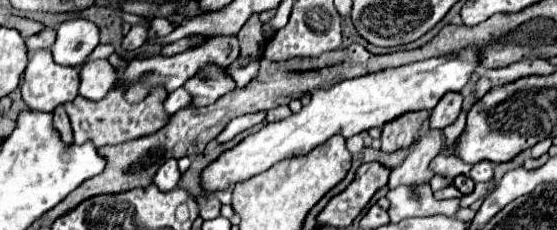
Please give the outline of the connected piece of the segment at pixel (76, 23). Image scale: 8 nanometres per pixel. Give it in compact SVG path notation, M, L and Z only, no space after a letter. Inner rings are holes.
M70 19L58 27L52 53L60 65L82 65L100 43L100 29L88 19Z

